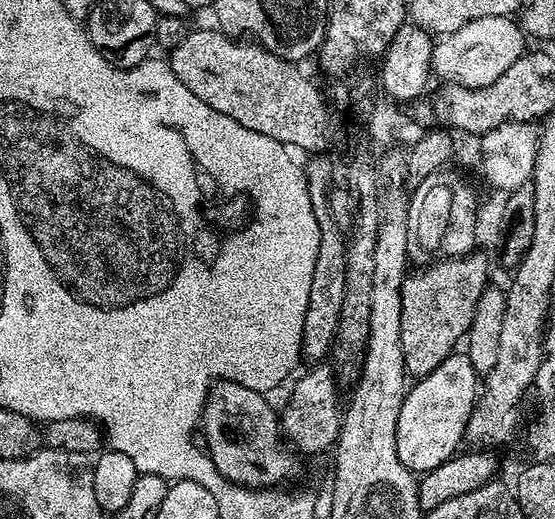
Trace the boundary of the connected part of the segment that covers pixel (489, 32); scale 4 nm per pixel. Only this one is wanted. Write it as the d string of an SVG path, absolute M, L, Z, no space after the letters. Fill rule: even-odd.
M490 16L465 22L461 30L453 30L435 40L431 59L432 73L436 77L440 76L440 81L449 84L484 88L497 82L497 78L501 78L501 74L505 74L505 70L509 70L509 66L513 66L513 62L523 56L523 40L525 41L525 33L522 27L509 16Z

